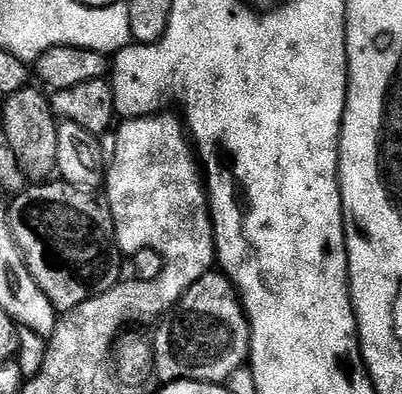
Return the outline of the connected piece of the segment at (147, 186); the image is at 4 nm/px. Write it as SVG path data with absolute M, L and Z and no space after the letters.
M168 112L150 114L148 118L129 118L118 127L119 135L115 138L115 155L109 158L109 173L105 183L106 203L118 219L118 233L124 247L132 251L141 249L155 249L165 259L170 268L164 269L163 275L156 282L134 283L132 290L116 288L98 294L92 302L87 302L77 314L77 321L93 336L104 338L115 334L118 326L123 322L141 320L143 318L162 319L166 310L180 305L184 294L202 280L204 276L212 273L217 262L216 224L212 217L212 207L209 205L209 194L205 189L205 178L201 172L201 162L196 151L191 151L185 126Z

